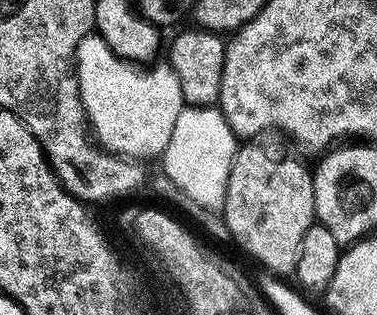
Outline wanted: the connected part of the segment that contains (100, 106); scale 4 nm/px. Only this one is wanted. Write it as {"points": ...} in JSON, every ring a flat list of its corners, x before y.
{"points":[[94,33,86,37,77,50,77,79,81,82,85,118,96,142,110,155,146,161,157,159,161,154,162,158,168,152,175,137,175,125,179,125,179,117,187,109,179,77,168,62,142,69,128,59,120,59,111,45]]}

